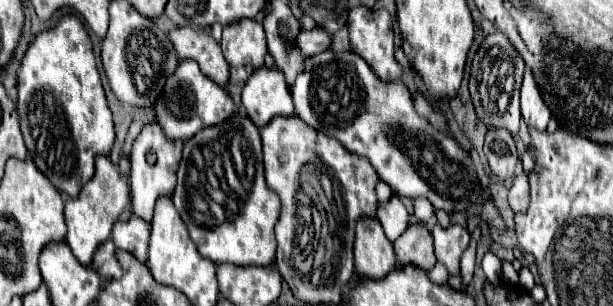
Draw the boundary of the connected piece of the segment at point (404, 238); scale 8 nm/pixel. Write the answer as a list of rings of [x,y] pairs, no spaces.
[[[410,225],[396,241],[394,241],[394,251],[398,257],[398,263],[402,267],[414,265],[422,271],[430,271],[436,263],[434,255],[434,243],[432,243],[432,233],[426,229],[426,225]]]

